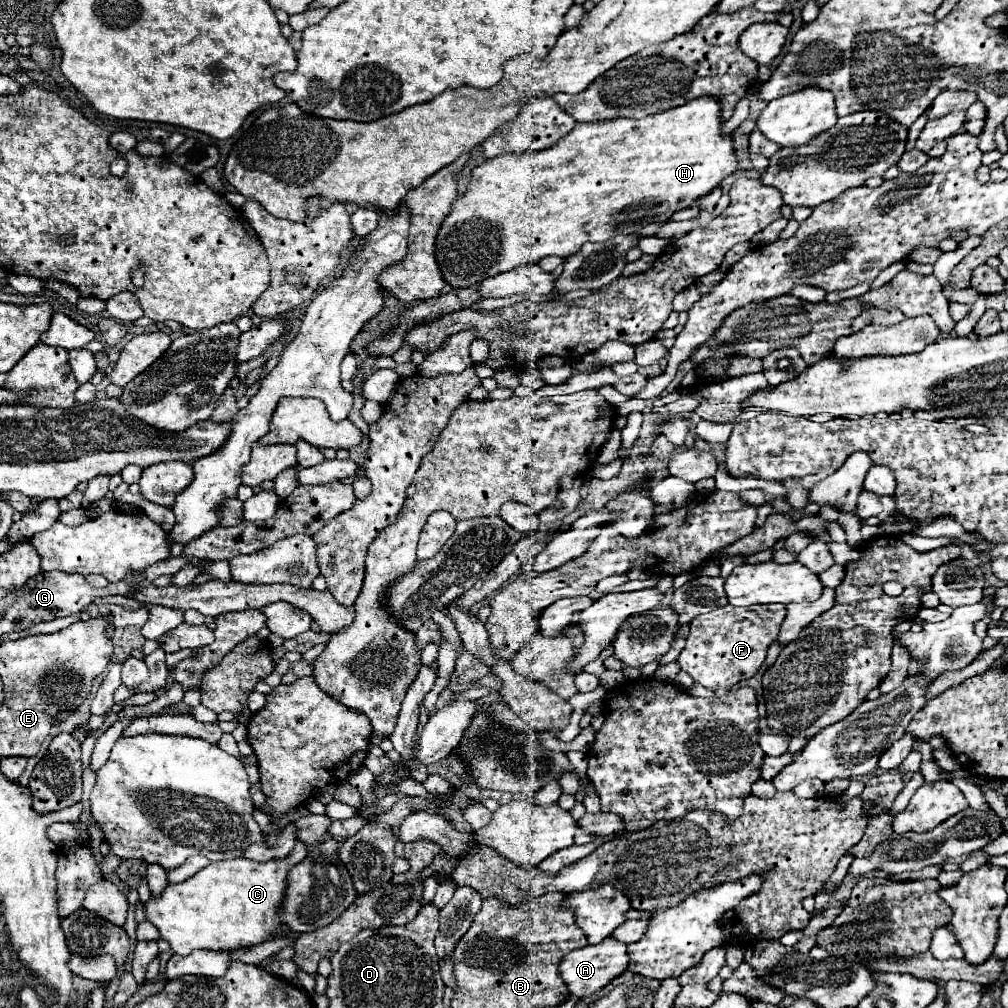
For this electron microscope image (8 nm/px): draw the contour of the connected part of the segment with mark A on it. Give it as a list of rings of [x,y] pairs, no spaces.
[[[606,937],[606,941],[598,943],[598,945],[586,945],[582,949],[574,949],[570,951],[564,959],[562,959],[562,981],[566,981],[568,991],[582,999],[588,997],[592,993],[596,993],[598,989],[602,989],[604,985],[608,985],[614,977],[618,977],[620,973],[624,973],[628,967],[628,953],[626,953],[626,943],[620,943],[614,937]]]

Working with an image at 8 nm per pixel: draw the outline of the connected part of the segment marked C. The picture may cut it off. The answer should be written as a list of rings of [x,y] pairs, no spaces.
[[[296,839],[292,853],[284,859],[272,859],[268,863],[258,863],[250,859],[232,859],[232,861],[214,861],[208,867],[200,869],[196,875],[182,883],[168,883],[166,889],[158,897],[150,897],[144,905],[146,921],[150,921],[158,931],[160,937],[170,943],[172,951],[178,955],[188,955],[194,949],[238,949],[250,947],[266,941],[270,935],[284,935],[288,929],[278,919],[278,905],[284,897],[286,887],[286,873],[306,857],[306,843]]]

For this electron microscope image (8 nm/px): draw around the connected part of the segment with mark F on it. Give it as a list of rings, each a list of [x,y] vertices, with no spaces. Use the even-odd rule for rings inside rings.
[[[778,603],[752,607],[724,605],[706,615],[698,615],[690,623],[686,647],[676,663],[694,679],[694,683],[706,689],[730,689],[742,679],[754,677],[754,673],[762,667],[766,651],[770,643],[776,641],[784,617],[786,607]]]

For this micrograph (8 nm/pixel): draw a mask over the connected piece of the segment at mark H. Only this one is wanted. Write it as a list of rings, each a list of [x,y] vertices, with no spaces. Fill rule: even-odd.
[[[702,95],[702,97],[692,99],[680,107],[672,107],[664,113],[648,115],[642,119],[618,117],[618,119],[610,119],[610,121],[576,123],[576,127],[566,137],[562,137],[562,141],[552,145],[550,149],[506,153],[506,155],[488,159],[486,163],[474,167],[466,193],[454,201],[450,215],[444,219],[444,223],[438,231],[438,237],[436,237],[436,257],[438,257],[438,263],[440,263],[440,269],[442,269],[446,283],[452,287],[474,287],[478,281],[482,281],[490,275],[510,271],[510,269],[524,265],[524,263],[538,263],[542,257],[548,257],[548,255],[556,255],[556,257],[564,259],[568,255],[578,253],[586,241],[606,241],[618,233],[636,233],[644,225],[664,223],[676,211],[692,207],[702,197],[706,197],[714,187],[718,187],[728,175],[732,175],[738,167],[738,159],[736,159],[736,151],[734,151],[734,139],[730,135],[722,133],[722,117],[720,115],[722,115],[722,105],[720,105],[718,97]]]

